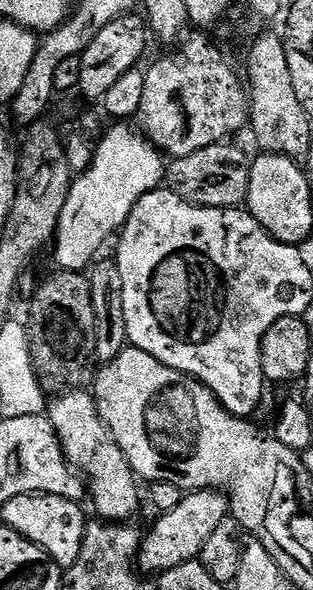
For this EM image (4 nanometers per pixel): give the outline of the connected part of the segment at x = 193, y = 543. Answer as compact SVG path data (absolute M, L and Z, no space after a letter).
M218 489L193 491L184 494L177 509L169 509L158 516L159 520L151 527L151 532L144 534L137 556L137 567L143 573L168 571L177 565L194 563L198 560L205 541L217 530L223 519L228 518L229 504L227 496Z

